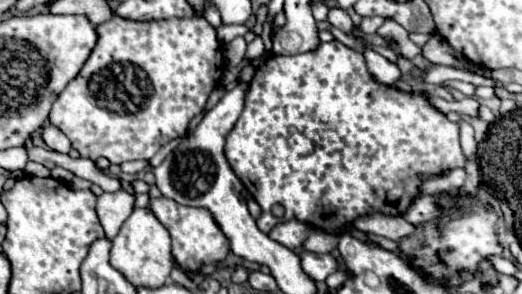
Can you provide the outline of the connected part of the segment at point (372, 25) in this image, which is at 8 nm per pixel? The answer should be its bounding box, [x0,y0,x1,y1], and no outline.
[359,16,387,34]

